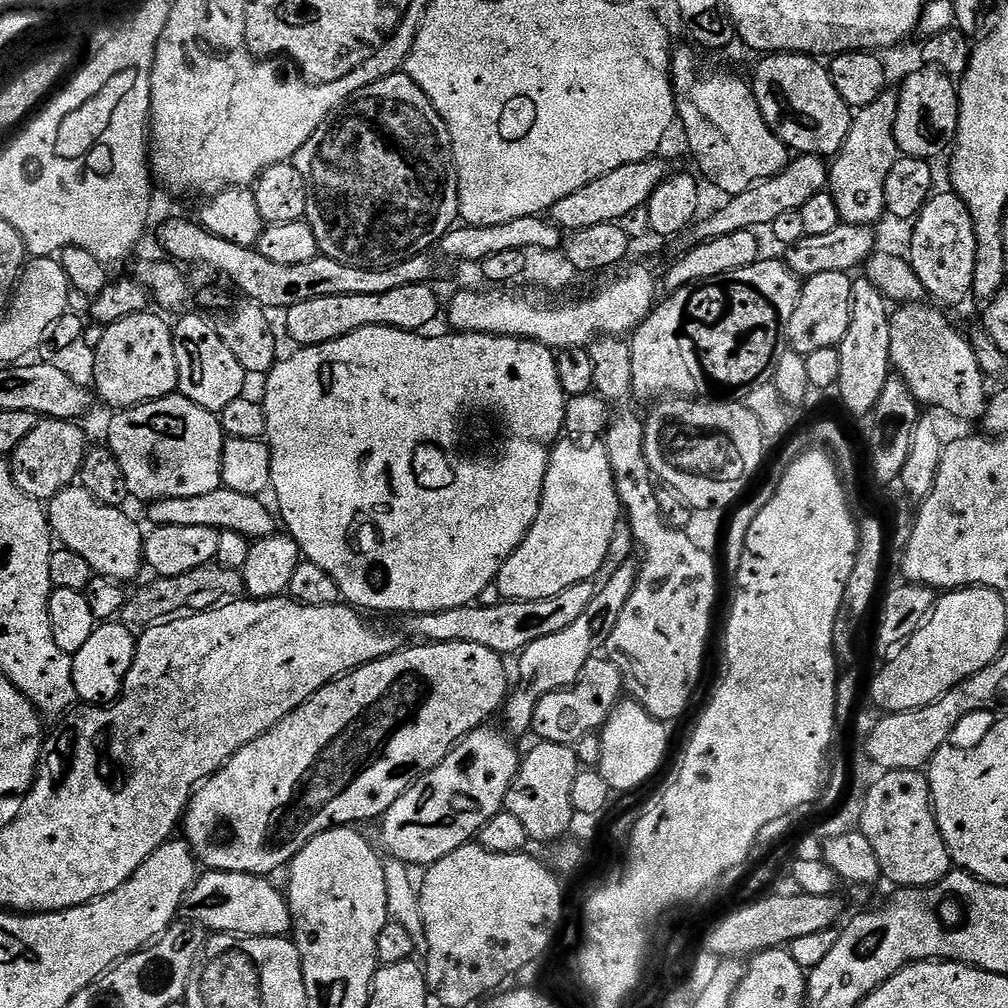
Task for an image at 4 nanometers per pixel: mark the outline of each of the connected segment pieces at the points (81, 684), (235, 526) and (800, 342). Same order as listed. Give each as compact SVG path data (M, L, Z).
M119 622L97 623L94 634L72 655L72 677L77 697L88 706L107 706L120 699L126 674L134 662L138 636L133 629Z
M221 486L218 490L210 490L210 494L198 494L198 498L153 500L147 508L148 516L153 520L151 523L158 528L162 526L210 526L219 533L233 532L246 537L247 540L257 541L275 533L278 528L278 520L273 509L271 507L268 509L263 504L264 502L261 497L237 494L236 491Z
M847 272L814 274L803 281L798 306L786 320L786 344L791 351L806 357L814 350L837 347L846 338L852 313L852 282L853 277Z

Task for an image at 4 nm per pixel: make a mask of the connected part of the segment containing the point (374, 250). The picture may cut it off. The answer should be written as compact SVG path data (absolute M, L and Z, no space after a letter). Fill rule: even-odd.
M397 70L390 76L383 76L380 80L375 80L370 86L366 86L362 90L351 93L348 105L345 106L344 112L340 112L337 116L328 116L320 125L311 129L308 141L301 148L296 151L294 157L294 163L296 169L306 178L308 183L308 201L306 202L306 223L310 226L310 230L314 230L314 238L318 242L320 247L320 255L329 256L334 258L334 262L346 262L346 266L358 266L359 268L389 268L394 266L398 262L406 262L406 258L411 256L417 256L420 252L428 252L429 250L435 249L439 245L440 240L447 232L452 231L453 228L457 227L458 221L460 220L460 187L456 181L456 165L452 158L452 139L450 138L450 130L446 126L446 122L438 114L438 110L434 110L434 106L430 102L430 98L426 98L426 94L422 89L413 82L413 80L407 76L403 71Z

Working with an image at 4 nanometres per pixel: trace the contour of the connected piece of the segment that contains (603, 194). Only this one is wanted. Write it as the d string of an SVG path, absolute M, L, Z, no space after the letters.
M660 158L632 162L630 166L618 166L618 170L610 170L610 174L602 174L602 178L594 178L594 182L582 186L582 190L574 190L574 194L566 194L562 202L554 202L550 210L550 219L557 228L568 234L581 232L590 226L624 222L631 212L636 212L639 208L641 211L647 205L650 194L654 194L654 190L658 190L658 186L662 181L667 180L669 175L670 169L660 161Z

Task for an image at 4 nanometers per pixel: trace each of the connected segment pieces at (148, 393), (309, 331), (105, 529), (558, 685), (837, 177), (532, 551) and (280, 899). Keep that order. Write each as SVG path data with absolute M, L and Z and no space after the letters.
M149 310L142 314L130 314L130 318L122 318L118 322L107 325L102 334L102 342L99 343L96 351L96 361L94 362L94 376L92 383L94 385L94 392L97 397L100 396L105 405L112 410L123 410L126 408L134 408L137 404L148 404L152 400L160 400L164 396L171 396L178 388L178 362L174 362L174 342L172 341L172 328L160 316L155 316L155 311Z
M415 284L398 286L398 290L390 290L386 294L346 294L334 298L310 298L310 302L298 302L298 306L287 309L283 316L289 338L296 346L307 346L337 340L366 326L386 326L407 332L420 332L427 329L424 328L427 324L435 322L439 312L441 315L442 300L440 304L432 286Z
M73 486L64 488L53 500L47 501L46 511L48 524L52 527L52 535L63 547L74 550L74 554L82 554L86 562L90 562L93 573L97 576L108 576L111 580L129 582L145 567L144 538L145 533L127 516L124 508L111 508L98 502L85 488Z
M628 560L626 566L622 566L622 570L614 574L614 578L603 581L597 587L594 602L590 602L590 606L586 606L583 614L575 622L570 622L566 630L558 630L558 634L538 638L538 642L530 642L530 646L526 646L523 652L519 653L520 665L517 666L516 672L514 668L514 687L502 709L505 724L503 727L513 737L529 735L532 732L532 719L538 702L542 702L546 694L572 687L582 674L586 662L599 653L596 652L599 648L601 651L607 645L614 625L618 622L618 614L622 614L622 606L626 606L634 590L637 571L637 561Z
M885 90L881 96L874 98L874 102L870 102L870 106L859 109L853 115L846 142L831 161L827 191L832 193L834 202L838 202L838 214L845 224L872 226L880 215L885 215L886 174L890 174L894 162L902 155L894 138L899 101L900 97L895 91Z
M564 438L553 444L538 518L495 578L501 597L505 601L550 598L562 594L566 586L599 577L614 526L621 518L614 474L603 443Z
M205 871L197 875L196 884L186 894L183 919L201 929L209 928L207 931L212 934L287 937L292 932L288 898L272 882L271 879L245 872Z

